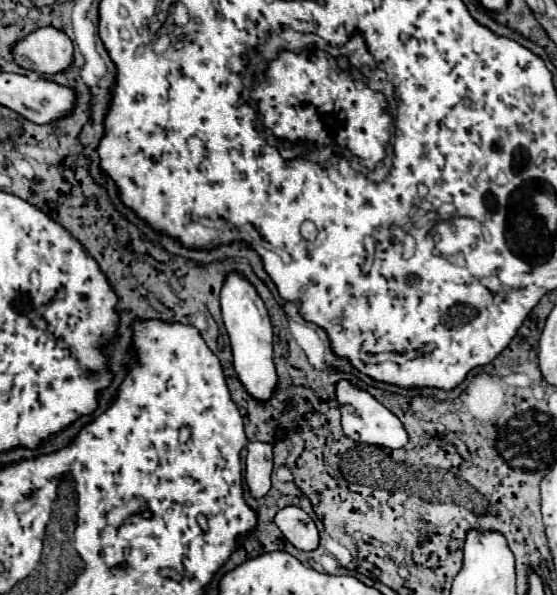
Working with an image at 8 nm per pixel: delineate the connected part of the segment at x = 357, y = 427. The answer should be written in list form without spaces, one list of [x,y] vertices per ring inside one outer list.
[[[342,380],[336,384],[336,398],[340,402],[344,434],[350,436],[352,440],[386,446],[386,448],[402,448],[408,444],[410,438],[408,438],[402,422],[398,422],[398,418],[394,418],[394,414],[390,414],[390,410],[386,406],[382,406],[376,398],[372,398],[368,392],[358,390],[350,382]]]

